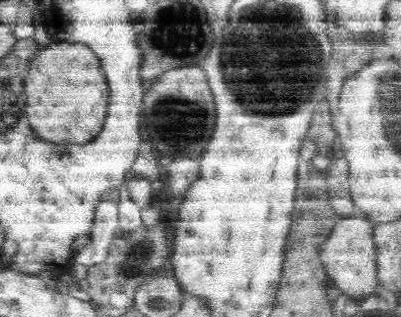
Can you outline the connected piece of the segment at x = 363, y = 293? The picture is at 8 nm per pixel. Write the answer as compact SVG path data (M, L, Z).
M343 217L340 221L341 223L331 231L331 237L323 243L321 261L329 281L333 281L334 287L341 292L340 295L362 301L381 286L377 277L377 248L372 238L374 225L361 217Z

